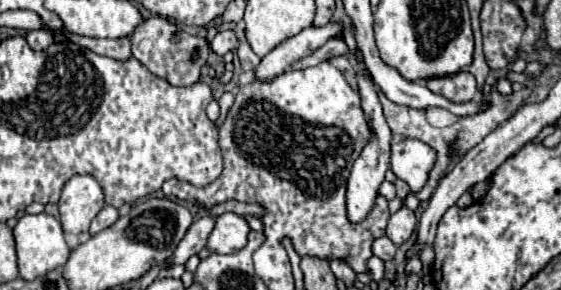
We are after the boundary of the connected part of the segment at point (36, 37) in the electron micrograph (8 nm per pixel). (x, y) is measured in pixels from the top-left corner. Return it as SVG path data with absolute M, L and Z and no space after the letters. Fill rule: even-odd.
M39 29L39 31L29 31L27 35L27 43L31 49L35 51L43 51L53 43L53 33L47 29Z

